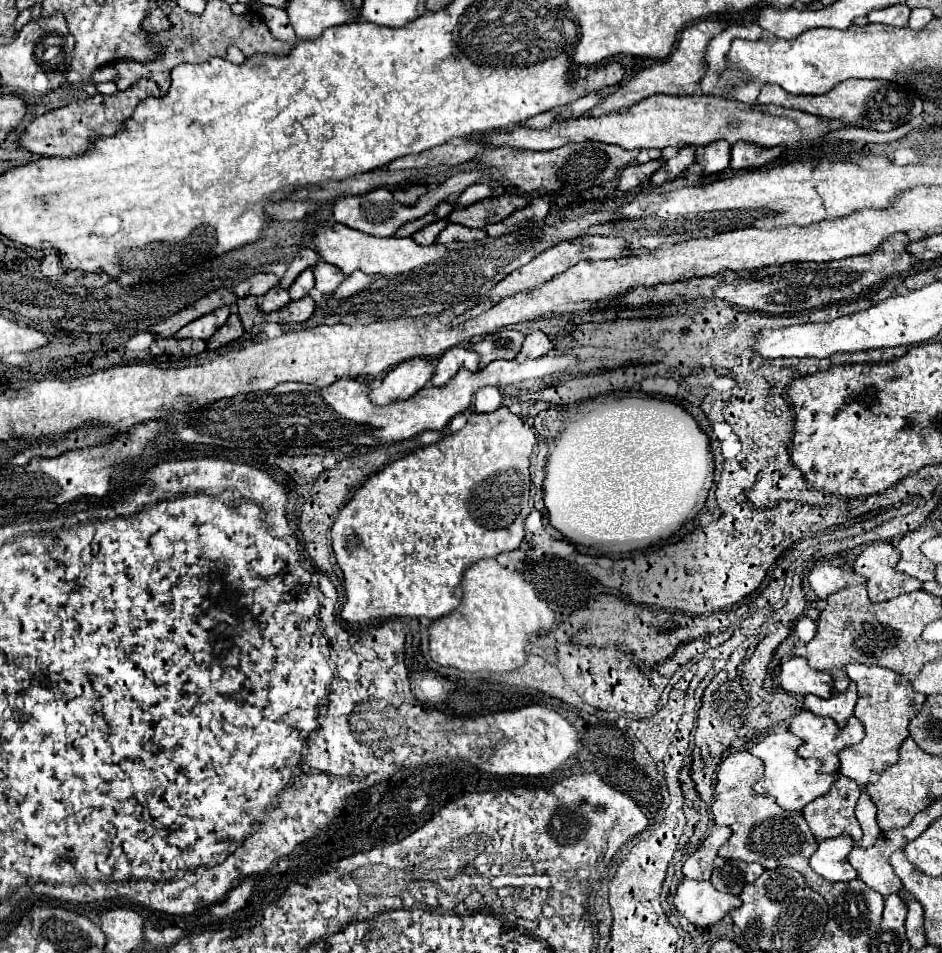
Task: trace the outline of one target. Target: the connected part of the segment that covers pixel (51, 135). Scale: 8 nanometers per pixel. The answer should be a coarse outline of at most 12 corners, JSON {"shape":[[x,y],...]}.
{"shape":[[143,78],[35,118],[19,148],[79,156],[89,138],[115,134],[149,96]]}

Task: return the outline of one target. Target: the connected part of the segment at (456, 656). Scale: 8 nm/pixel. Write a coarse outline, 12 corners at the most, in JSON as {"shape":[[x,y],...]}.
{"shape":[[471,564],[429,654],[511,672],[555,614],[517,570]]}

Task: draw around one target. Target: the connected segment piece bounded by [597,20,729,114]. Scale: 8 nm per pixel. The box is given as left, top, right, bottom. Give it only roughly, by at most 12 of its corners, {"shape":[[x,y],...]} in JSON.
{"shape":[[729,22],[683,30],[671,58],[641,70],[597,106],[629,108],[653,94],[693,94],[707,44]]}

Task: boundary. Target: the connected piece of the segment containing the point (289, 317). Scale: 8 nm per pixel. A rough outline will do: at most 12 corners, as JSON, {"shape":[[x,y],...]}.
{"shape":[[311,296],[263,314],[265,322],[305,322],[315,310]]}

